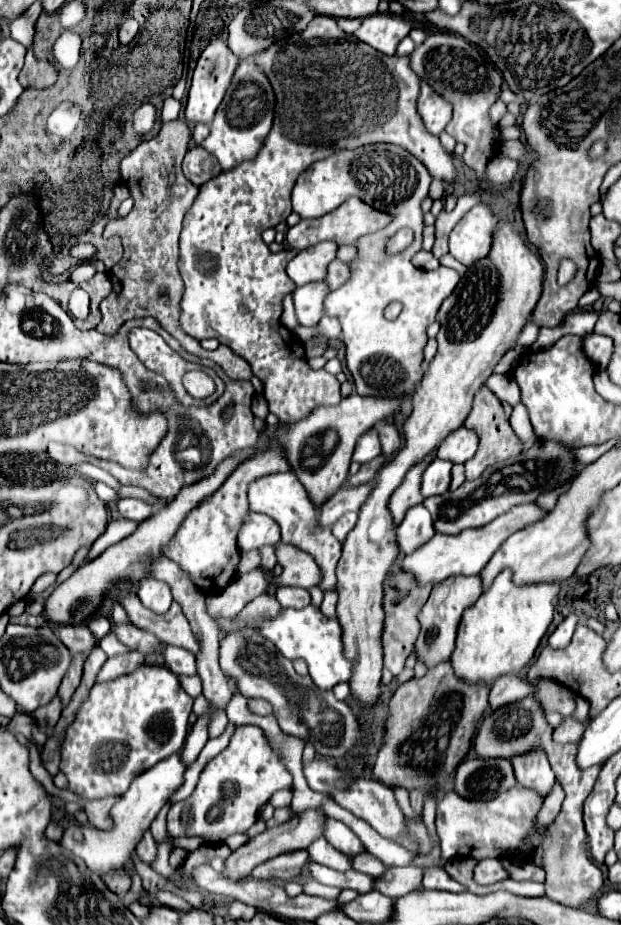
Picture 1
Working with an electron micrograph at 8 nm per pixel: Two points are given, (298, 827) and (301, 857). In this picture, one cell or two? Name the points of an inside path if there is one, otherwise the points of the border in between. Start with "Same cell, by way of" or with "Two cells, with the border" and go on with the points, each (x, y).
Two cells, with the border (250, 878), (251, 872), (259, 864), (287, 852), (307, 849)

